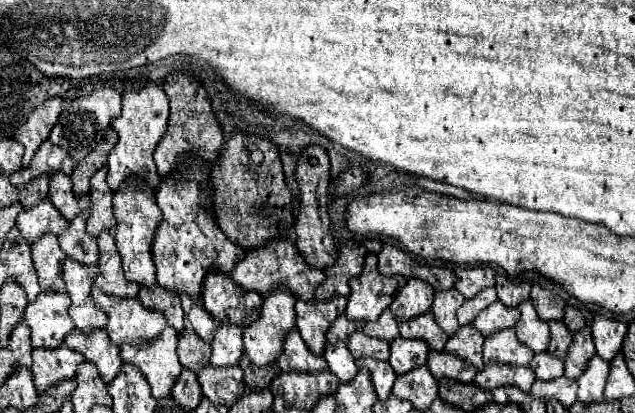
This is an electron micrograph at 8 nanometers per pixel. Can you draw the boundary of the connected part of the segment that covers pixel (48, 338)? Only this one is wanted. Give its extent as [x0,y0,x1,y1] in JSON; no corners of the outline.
[25,292,73,348]

